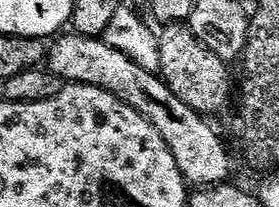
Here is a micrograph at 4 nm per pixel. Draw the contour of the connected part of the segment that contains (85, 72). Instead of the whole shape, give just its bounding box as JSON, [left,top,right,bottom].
[47,32,230,188]

